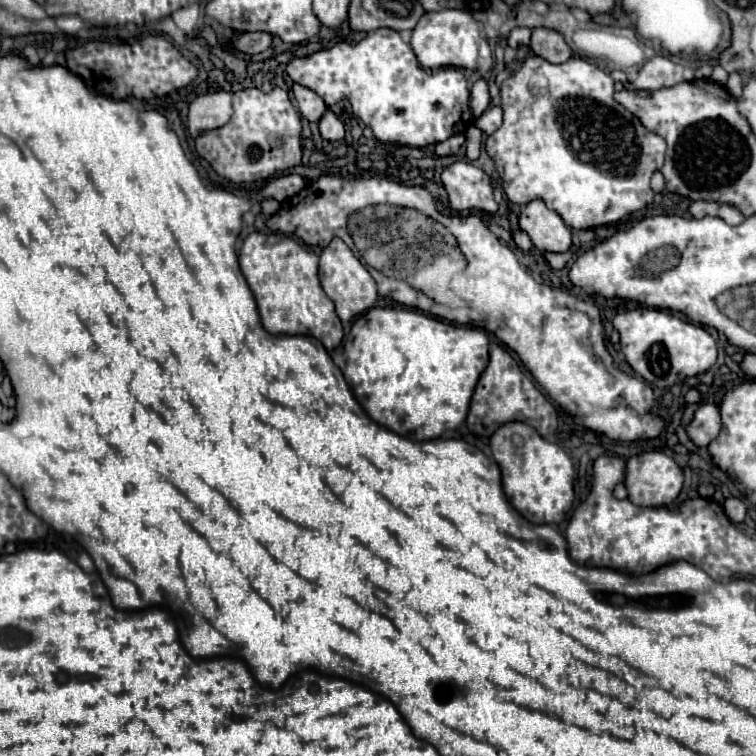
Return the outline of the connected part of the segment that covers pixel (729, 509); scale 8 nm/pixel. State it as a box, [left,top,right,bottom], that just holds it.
[724,498,746,524]

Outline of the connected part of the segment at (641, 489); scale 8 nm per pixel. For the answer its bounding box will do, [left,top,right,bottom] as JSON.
[624,452,684,506]

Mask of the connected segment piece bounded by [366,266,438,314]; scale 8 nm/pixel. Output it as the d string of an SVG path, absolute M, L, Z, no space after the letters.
M366 266L366 270L372 274L372 278L378 282L378 294L384 296L384 298L392 298L400 304L406 304L406 306L412 306L412 308L420 308L424 312L430 312L430 314L438 314L434 312L434 300L426 298L424 294L416 292L414 288L410 288L406 282L402 280L394 280L394 278L388 278L384 276L382 272L374 270L372 266Z

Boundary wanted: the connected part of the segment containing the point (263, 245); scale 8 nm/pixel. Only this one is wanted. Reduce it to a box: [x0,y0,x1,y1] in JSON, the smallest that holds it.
[238,231,342,350]

